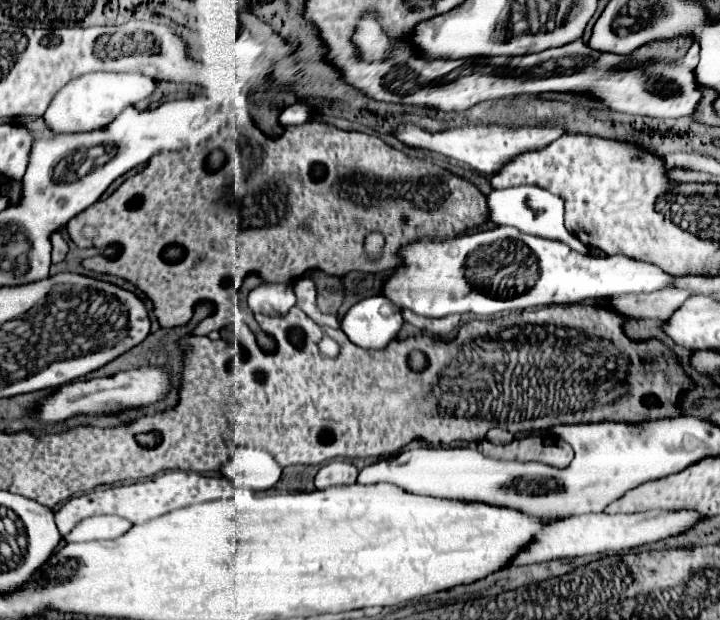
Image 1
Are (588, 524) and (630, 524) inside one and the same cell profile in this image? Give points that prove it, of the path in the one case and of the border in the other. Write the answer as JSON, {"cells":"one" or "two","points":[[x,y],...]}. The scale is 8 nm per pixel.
{"cells":"one","points":[[609,527]]}

